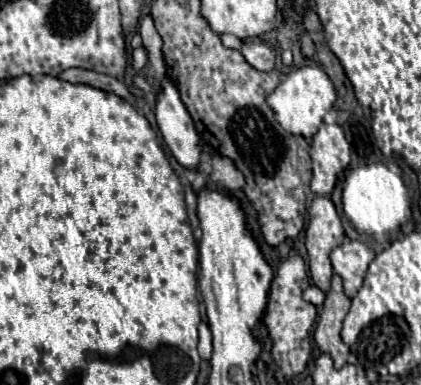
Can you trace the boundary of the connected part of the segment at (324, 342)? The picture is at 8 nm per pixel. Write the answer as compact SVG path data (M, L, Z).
M332 275L332 287L326 293L324 309L320 313L320 321L314 331L314 341L324 353L332 357L336 369L344 367L348 359L348 345L340 339L342 321L348 309L350 309L350 299L342 291L342 279L338 275Z

